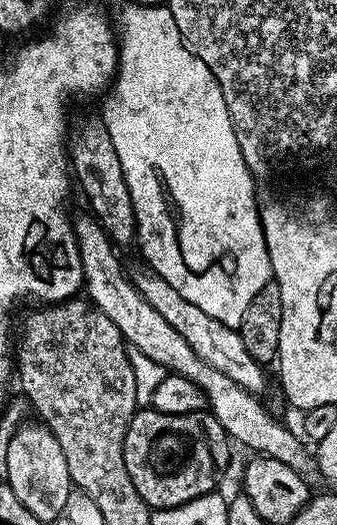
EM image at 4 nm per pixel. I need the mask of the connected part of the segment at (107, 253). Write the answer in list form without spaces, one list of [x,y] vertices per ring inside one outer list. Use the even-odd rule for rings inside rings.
[[[84,214],[84,216],[75,216],[73,220],[75,226],[75,237],[77,246],[81,254],[81,266],[83,267],[83,288],[85,296],[90,303],[121,330],[124,341],[134,351],[141,352],[153,358],[168,373],[176,376],[184,376],[193,382],[207,395],[207,408],[211,415],[221,422],[221,426],[227,431],[228,437],[232,441],[244,444],[247,448],[252,448],[252,453],[272,456],[277,462],[285,462],[294,472],[307,474],[312,471],[313,460],[307,457],[307,452],[303,449],[304,441],[298,435],[294,436],[283,424],[278,424],[261,405],[258,404],[256,397],[252,393],[246,392],[233,378],[225,378],[221,370],[213,370],[199,355],[145,302],[142,294],[135,289],[135,283],[131,281],[128,269],[123,269],[123,264],[119,261],[116,245],[112,244],[111,239],[105,234],[105,230],[95,220],[94,216]]]

